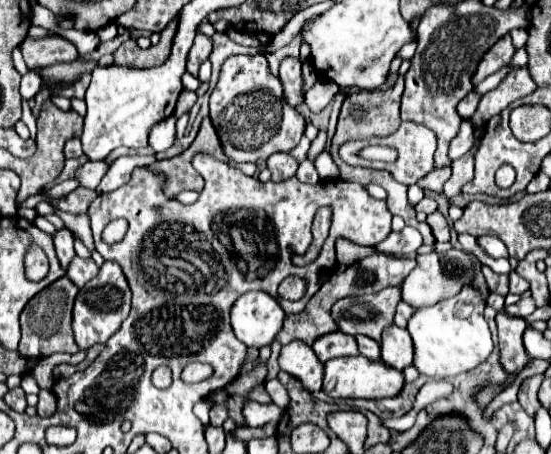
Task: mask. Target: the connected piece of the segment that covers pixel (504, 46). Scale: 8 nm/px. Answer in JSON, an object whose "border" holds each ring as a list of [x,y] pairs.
{"border":[[[501,37],[485,55],[483,55],[483,61],[479,61],[479,69],[475,71],[475,77],[471,79],[473,85],[477,85],[479,81],[483,81],[487,75],[499,71],[501,67],[505,67],[511,57],[513,57],[515,49],[513,49],[513,43],[511,43],[511,37]]]}

